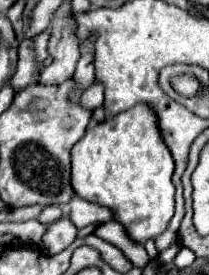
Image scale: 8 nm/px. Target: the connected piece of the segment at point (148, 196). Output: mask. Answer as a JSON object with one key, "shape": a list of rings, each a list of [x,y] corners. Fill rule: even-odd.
{"shape":[[[140,103],[124,113],[106,117],[100,123],[90,123],[86,135],[72,147],[72,187],[78,193],[78,197],[112,209],[116,221],[120,221],[126,227],[128,235],[138,243],[144,243],[160,235],[160,231],[168,227],[168,221],[174,215],[172,173],[174,159],[162,139],[156,111],[150,105]]]}

